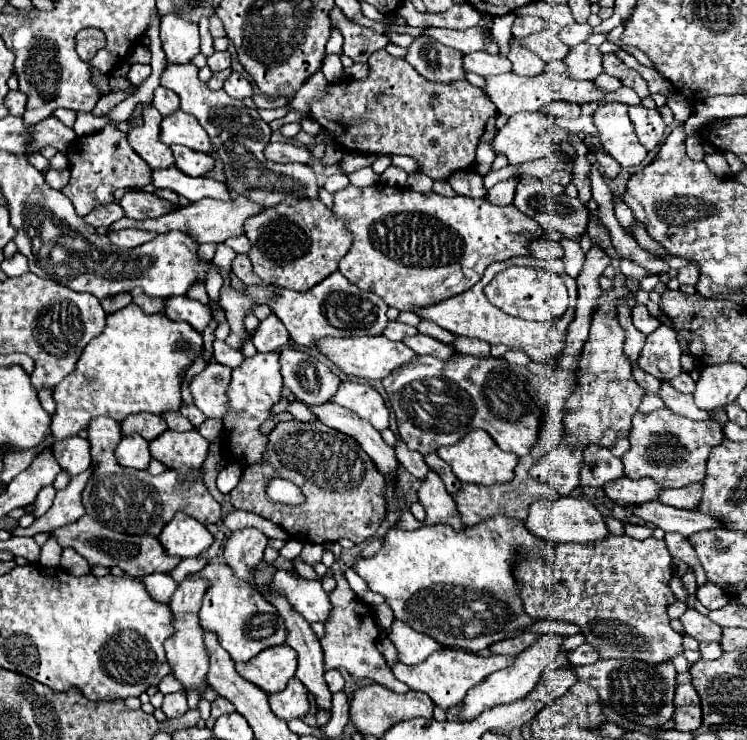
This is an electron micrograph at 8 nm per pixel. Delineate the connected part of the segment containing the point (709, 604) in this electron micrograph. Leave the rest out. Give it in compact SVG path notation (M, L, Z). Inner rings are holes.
M708 581L704 587L698 589L696 597L698 597L698 601L700 601L706 609L718 609L718 607L722 607L724 603L728 603L726 593L720 591L720 587L714 587L714 583L710 583L710 581Z

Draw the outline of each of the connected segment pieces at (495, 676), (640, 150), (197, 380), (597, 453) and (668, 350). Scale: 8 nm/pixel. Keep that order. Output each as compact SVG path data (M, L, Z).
M546 635L544 639L538 639L528 649L524 649L518 655L518 659L516 659L514 665L510 665L508 669L500 669L500 671L488 675L488 679L484 679L480 685L472 687L468 691L468 695L464 697L462 705L460 705L460 719L462 721L474 721L478 715L482 715L484 711L488 711L492 707L498 707L498 705L504 705L504 703L514 703L518 699L524 699L536 687L542 669L548 667L558 657L560 643L562 643L562 637L560 635Z
M600 103L594 111L594 125L598 129L600 147L608 155L612 155L622 167L640 165L648 155L628 119L628 105Z
M210 361L210 365L198 373L196 377L192 377L190 383L190 391L194 397L194 405L206 415L206 417L224 417L226 411L226 389L230 383L230 375L232 369Z
M590 443L584 447L584 461L580 469L580 485L602 487L604 483L618 479L622 473L622 463L618 457L612 455L608 447L600 447Z
M660 325L654 333L650 333L646 337L646 345L640 353L638 365L640 365L640 369L644 369L650 375L664 381L682 371L680 355L682 355L682 351L680 351L676 333L670 327Z

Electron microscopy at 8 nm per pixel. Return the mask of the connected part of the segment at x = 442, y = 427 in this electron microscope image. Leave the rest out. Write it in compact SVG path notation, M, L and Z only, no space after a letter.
M430 355L416 357L410 365L400 367L382 385L388 393L390 405L398 419L400 439L414 451L426 455L436 451L440 445L456 443L472 429L484 429L492 435L496 445L504 451L512 451L518 457L528 455L528 449L536 443L540 433L540 417L544 417L544 401L540 399L540 379L532 375L526 367L508 367L504 359L476 359L470 355L460 355L456 359L440 361Z

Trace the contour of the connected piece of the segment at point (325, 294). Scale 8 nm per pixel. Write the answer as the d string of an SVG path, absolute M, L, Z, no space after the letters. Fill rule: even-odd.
M334 271L324 281L302 293L284 289L282 297L276 303L268 303L268 305L272 313L278 315L278 319L286 325L290 339L308 349L316 349L318 341L326 337L382 335L388 325L388 317L386 317L388 305L378 295L360 291L344 275L340 275L340 271Z

